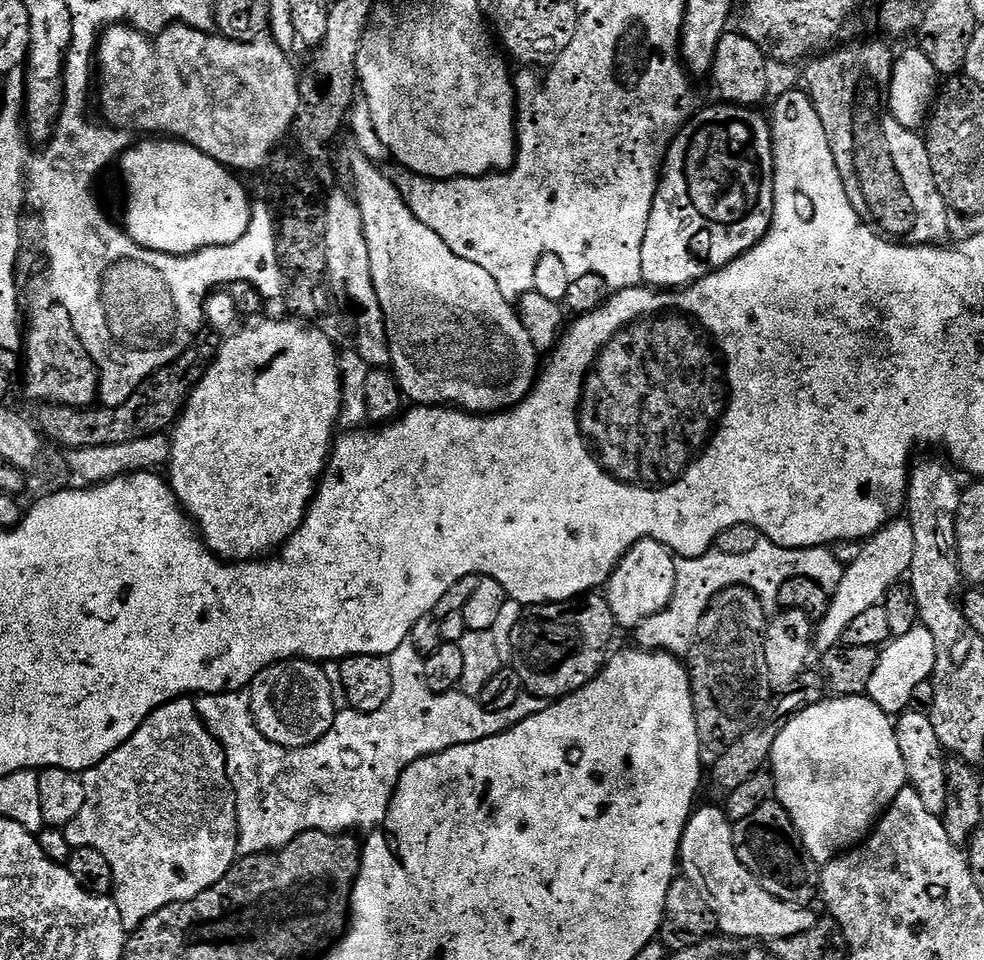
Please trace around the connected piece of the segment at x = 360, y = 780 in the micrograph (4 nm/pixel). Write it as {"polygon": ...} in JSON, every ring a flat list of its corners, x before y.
{"polygon":[[405,642,390,657,394,690,388,701,377,712,358,712,355,708,337,711,330,731,316,743,305,748,283,748,270,742,258,728,252,717,252,701,240,692,204,694,199,697,200,717,208,731,224,747,228,759,228,777,236,791,238,820,240,822,241,857,269,853,286,847,304,832,351,833,352,828,368,828,383,825,392,796,406,766,418,762,418,758,438,754,447,748,478,742,482,738,497,736,513,728,526,718,549,708,551,701,535,693,523,692,513,705,504,710,491,710,477,697,453,690,435,692,424,681,424,657,420,651]]}

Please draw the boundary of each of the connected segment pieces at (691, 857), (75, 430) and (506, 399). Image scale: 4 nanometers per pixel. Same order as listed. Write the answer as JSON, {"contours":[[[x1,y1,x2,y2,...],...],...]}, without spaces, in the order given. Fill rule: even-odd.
{"contours":[[[697,807,688,819,680,843,683,875,704,891,716,915,717,929,725,936,747,942,775,942,802,934,815,926,818,916,808,906,788,904,771,896,759,878,738,858,736,830,723,807]],[[176,370,155,372,129,400,122,402,122,406,71,408,69,404,44,404,41,412,34,416,35,423,49,441,57,440,68,450,121,444,143,436,163,433,179,420,184,405,192,395,192,389,198,383,195,375,192,377,188,372,172,371]],[[361,154,354,156,352,180,356,186,356,188,354,187,356,205,358,210,362,210,362,230,366,234,366,246,370,250,370,278,374,278,374,290,378,290,378,302,382,302,382,314,386,318,386,330,392,354,391,367,394,369,396,381,400,384,401,393,407,399,409,396,412,402,420,406,455,406,477,414,503,412,521,404,528,397,529,392,532,391,532,385,538,379,538,364,536,368,538,350,534,346,526,326,520,321,520,313,514,307,513,301,504,297,498,282,494,282,494,278,490,278,490,274,486,270,482,270,482,266,462,258,430,226,426,226,426,222,422,222,412,213,405,193,401,191,391,175,383,176,379,172,381,169,367,157]]]}

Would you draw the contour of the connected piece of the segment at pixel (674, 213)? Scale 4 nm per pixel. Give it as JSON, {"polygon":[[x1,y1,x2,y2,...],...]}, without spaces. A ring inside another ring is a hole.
{"polygon":[[719,103,702,109,697,116,695,113,671,137,673,140,668,152,666,148,662,175,654,194,654,206,650,210,650,222,646,222,646,238,642,238,642,274,645,285,661,290,684,288,749,252,770,230,776,201,776,175,769,117,765,113,763,116,756,112,760,110,752,106]]}

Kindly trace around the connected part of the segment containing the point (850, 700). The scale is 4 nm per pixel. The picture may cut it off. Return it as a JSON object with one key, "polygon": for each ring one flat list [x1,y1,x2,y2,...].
{"polygon":[[836,694,831,698,801,707,778,734,770,759,775,779,775,799,784,807,786,814,790,814,794,826,806,842,806,850,810,850,821,866,855,849,908,784,906,762,902,758,902,750,898,750,893,717,864,694]]}

